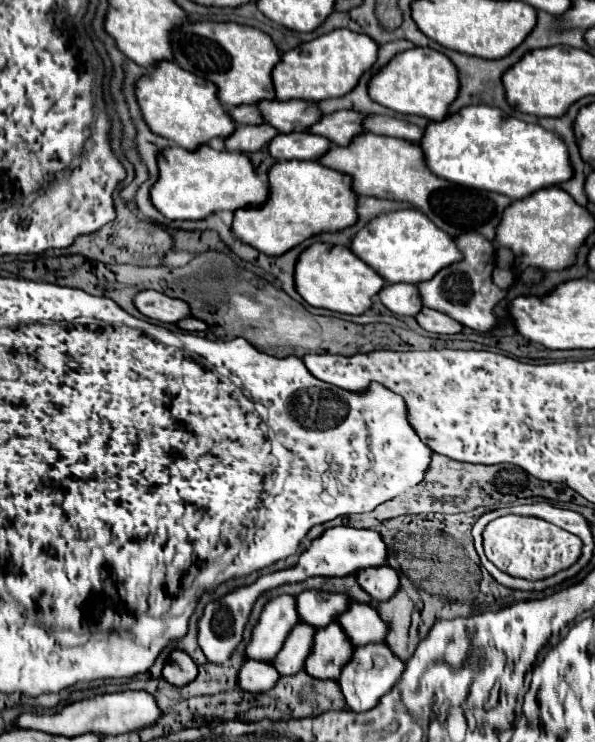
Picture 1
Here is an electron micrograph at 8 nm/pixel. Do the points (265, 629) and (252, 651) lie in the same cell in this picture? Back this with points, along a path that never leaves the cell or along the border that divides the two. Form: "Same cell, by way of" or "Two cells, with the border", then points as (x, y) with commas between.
Same cell, by way of (260, 640)

